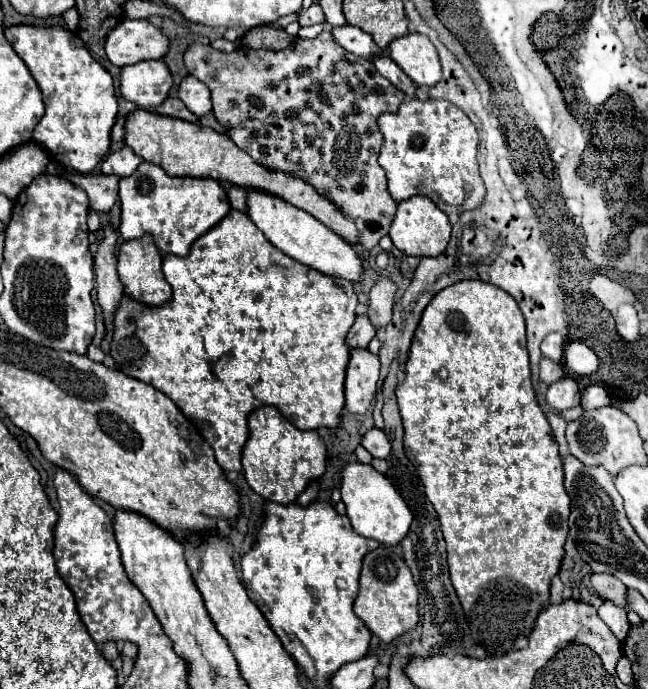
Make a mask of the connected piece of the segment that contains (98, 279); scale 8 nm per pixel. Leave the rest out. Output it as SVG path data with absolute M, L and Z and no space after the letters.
M107 223L103 227L103 241L95 253L95 285L97 285L97 293L99 293L99 305L103 307L103 315L105 315L105 327L107 327L107 335L103 339L101 349L107 355L107 347L111 341L111 311L115 311L115 307L119 305L121 297L123 297L123 289L119 285L119 277L115 273L115 243L117 243L117 233L111 227L111 223Z

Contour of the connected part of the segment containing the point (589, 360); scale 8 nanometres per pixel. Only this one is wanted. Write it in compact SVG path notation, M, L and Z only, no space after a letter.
M571 341L565 346L565 365L577 375L591 375L597 371L597 355L581 341Z

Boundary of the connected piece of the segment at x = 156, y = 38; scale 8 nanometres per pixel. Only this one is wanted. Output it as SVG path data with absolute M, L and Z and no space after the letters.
M123 19L109 31L105 51L113 65L127 67L145 59L163 59L169 39L147 19Z

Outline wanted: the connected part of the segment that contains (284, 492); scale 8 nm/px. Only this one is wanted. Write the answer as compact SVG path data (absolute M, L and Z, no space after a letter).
M265 405L249 417L249 439L243 449L243 471L249 487L275 503L289 505L325 473L325 443L317 431L301 431L275 407Z

